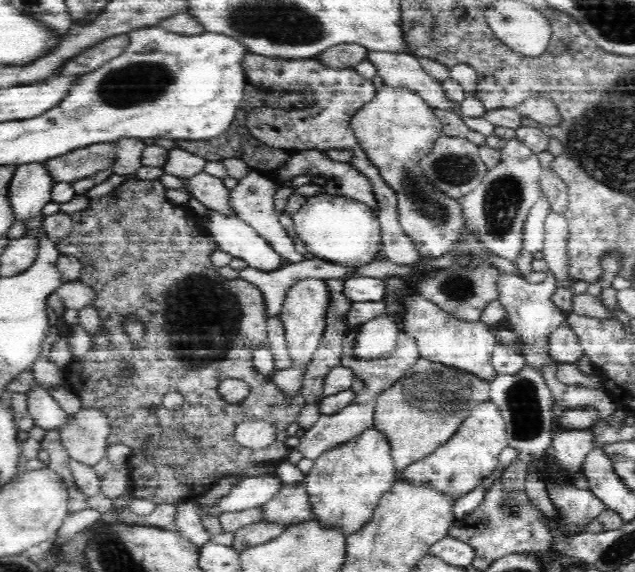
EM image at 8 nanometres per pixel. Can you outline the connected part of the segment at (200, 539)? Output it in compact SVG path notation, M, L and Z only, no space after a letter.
M180 501L176 504L176 530L182 537L189 539L192 543L202 546L210 542L210 534L202 526L198 504L196 501Z

